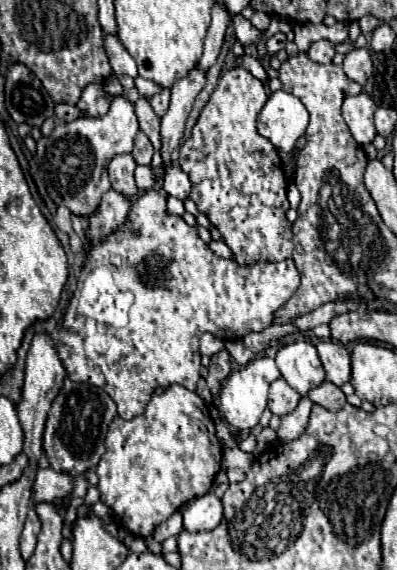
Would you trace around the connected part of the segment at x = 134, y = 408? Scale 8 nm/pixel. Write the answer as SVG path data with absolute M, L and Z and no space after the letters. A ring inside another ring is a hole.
M147 190L137 196L123 226L107 234L101 242L85 246L79 292L65 312L55 350L73 382L89 382L105 388L117 404L117 414L123 420L131 420L145 410L157 386L167 388L179 384L187 390L197 388L197 380L201 378L201 334L211 332L223 340L241 340L249 332L263 332L273 324L275 312L293 296L297 284L299 276L291 258L239 266L233 260L215 256L199 238L197 228L189 226L181 216L169 214L163 194ZM103 266L111 278L95 272Z

